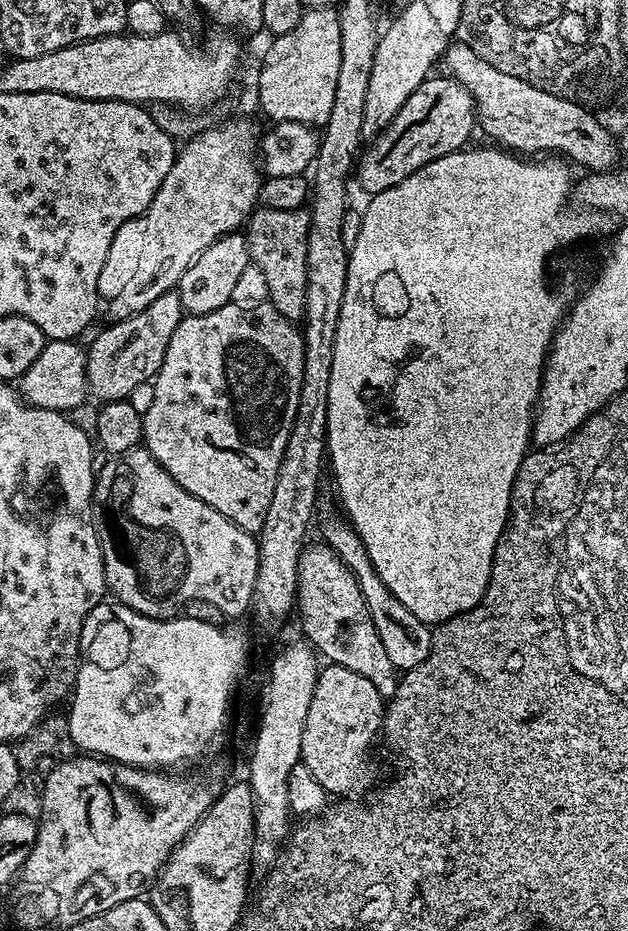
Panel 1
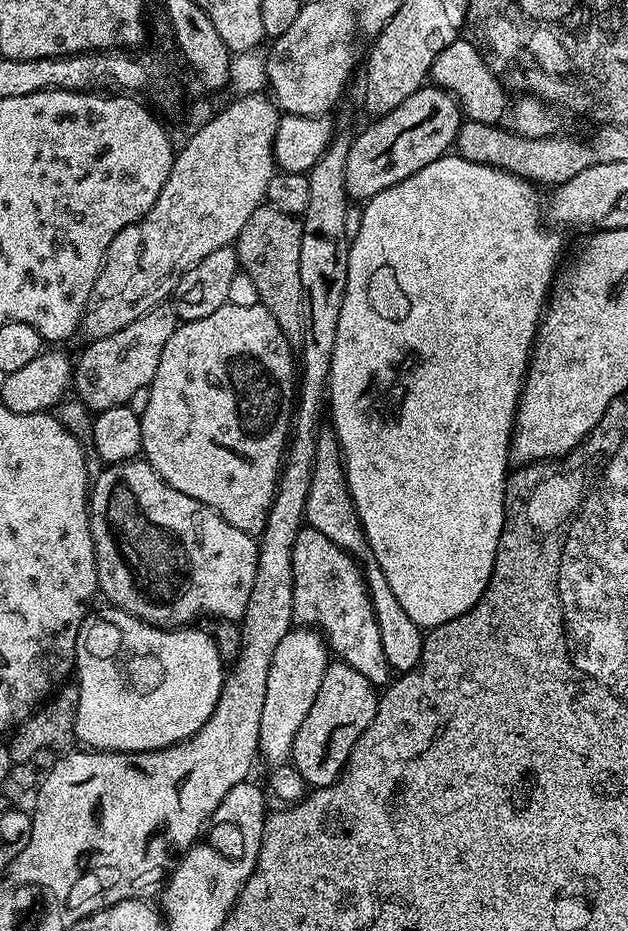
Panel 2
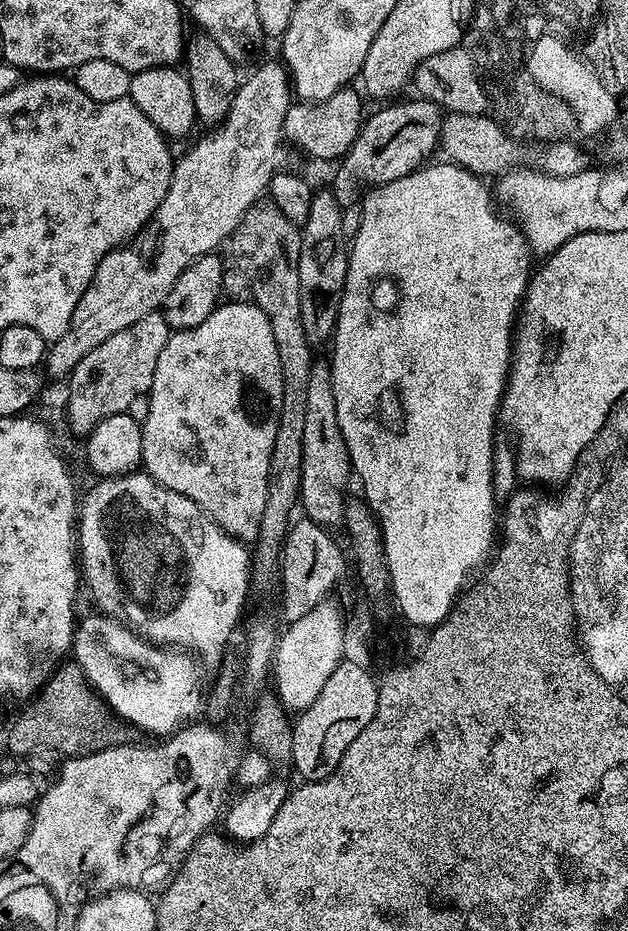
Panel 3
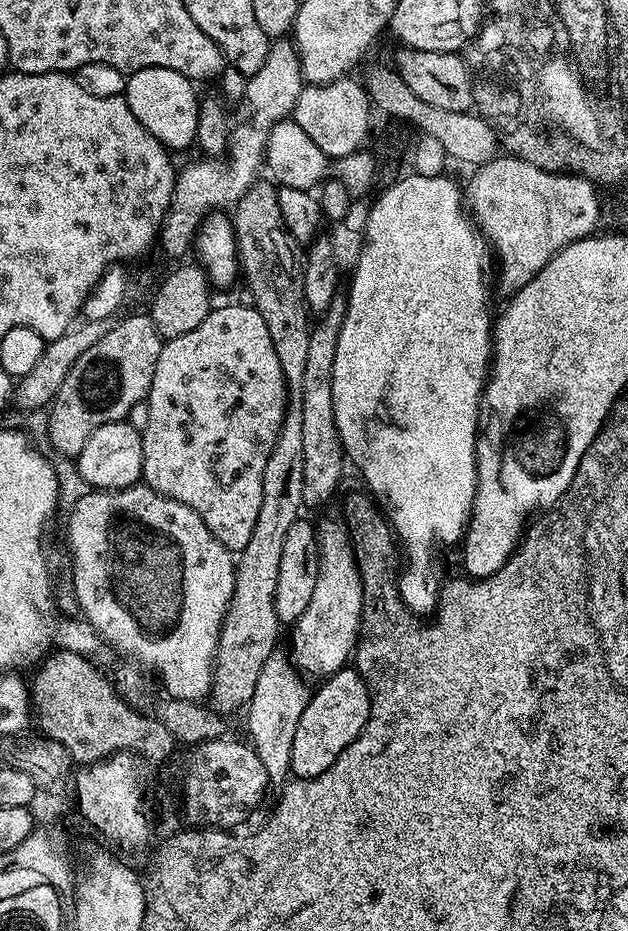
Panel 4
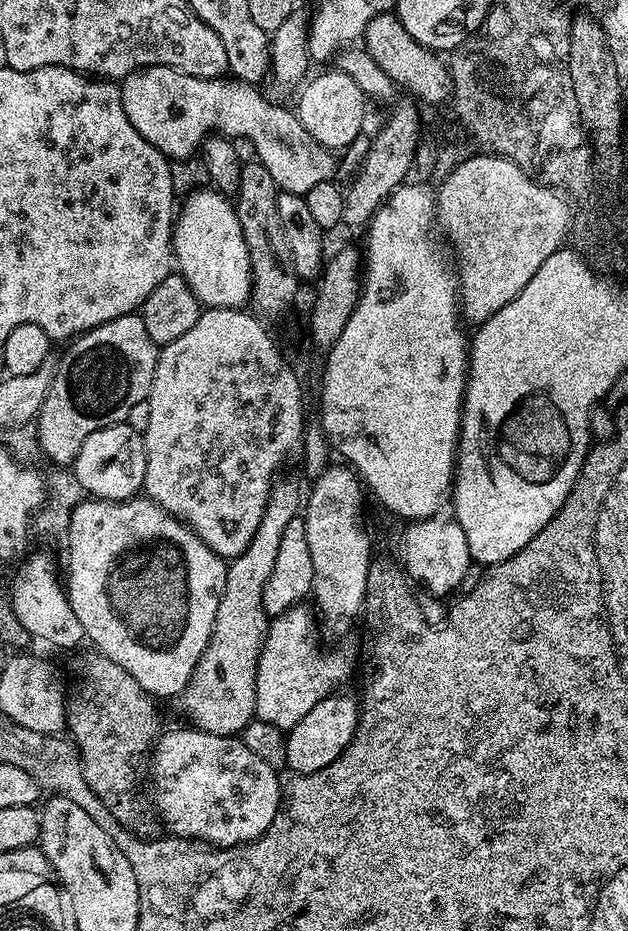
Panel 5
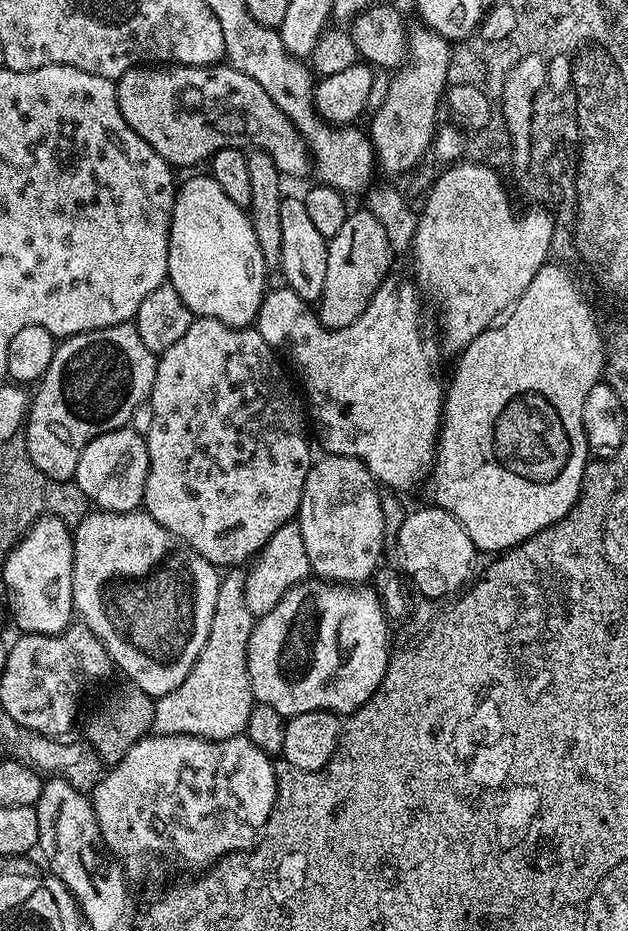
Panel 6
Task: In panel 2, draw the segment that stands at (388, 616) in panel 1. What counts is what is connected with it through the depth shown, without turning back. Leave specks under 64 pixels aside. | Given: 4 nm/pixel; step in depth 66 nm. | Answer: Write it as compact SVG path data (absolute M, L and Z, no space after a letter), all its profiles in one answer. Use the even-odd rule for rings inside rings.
M323 429L316 444L316 456L311 470L310 487L306 496L304 520L307 527L318 530L326 535L330 541L347 552L361 566L364 573L364 583L368 588L372 609L375 612L376 625L382 636L383 649L389 669L403 674L415 668L420 662L423 648L423 631L413 622L397 598L394 596L382 568L378 566L374 552L369 549L369 540L365 536L364 528L357 518L356 507L349 498L348 485L345 482L344 463L340 454L340 444L331 429Z

